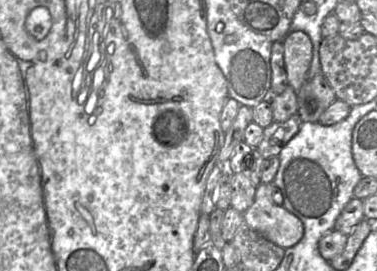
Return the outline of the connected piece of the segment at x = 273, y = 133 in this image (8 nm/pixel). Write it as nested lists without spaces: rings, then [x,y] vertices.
[[[298,113],[284,122],[275,122],[264,128],[256,149],[266,159],[278,156],[285,145],[298,133],[303,121]]]

